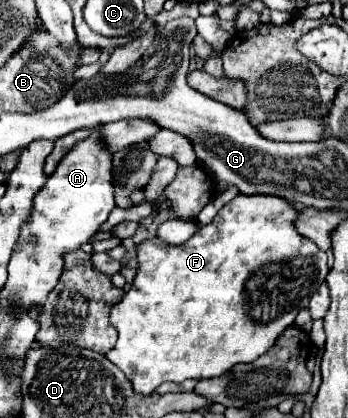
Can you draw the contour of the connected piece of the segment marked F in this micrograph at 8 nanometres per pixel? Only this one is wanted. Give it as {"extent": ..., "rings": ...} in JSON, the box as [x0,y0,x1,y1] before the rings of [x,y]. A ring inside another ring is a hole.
{"extent":[107,195,329,395],"rings":[[[237,195],[233,201],[229,201],[227,205],[221,207],[221,211],[215,215],[215,219],[209,225],[203,225],[189,241],[185,241],[183,245],[167,245],[163,241],[151,239],[151,241],[143,241],[137,247],[137,261],[139,261],[139,271],[137,277],[133,281],[131,291],[111,307],[111,325],[117,329],[119,337],[115,347],[107,353],[107,359],[117,365],[127,379],[131,381],[135,393],[139,395],[151,395],[161,383],[165,381],[173,381],[173,383],[183,383],[185,379],[209,379],[209,377],[219,377],[223,373],[227,373],[229,369],[233,369],[239,363],[251,363],[255,361],[259,355],[263,355],[267,349],[271,349],[271,345],[275,343],[275,339],[289,327],[295,323],[295,317],[301,309],[305,309],[309,305],[311,293],[315,293],[315,289],[319,289],[319,285],[325,281],[325,275],[329,273],[327,267],[327,255],[325,251],[321,251],[311,239],[301,237],[295,231],[295,217],[297,211],[281,197],[269,197],[269,195]],[[257,301],[257,317],[249,315],[249,305],[253,305]]]}

